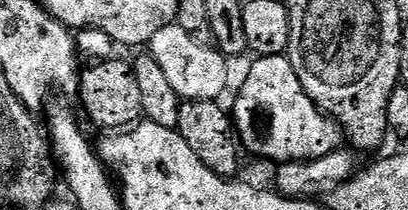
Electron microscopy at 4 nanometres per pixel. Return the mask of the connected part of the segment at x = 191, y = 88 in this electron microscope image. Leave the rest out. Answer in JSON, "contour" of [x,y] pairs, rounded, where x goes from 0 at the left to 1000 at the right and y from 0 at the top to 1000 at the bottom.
{"contour":[[[431,114],[400,124],[368,210],[368,262],[397,333],[417,429],[441,476],[517,486],[537,471],[559,390],[559,333],[549,319],[551,262],[527,233],[498,238],[478,176],[461,167]]]}

